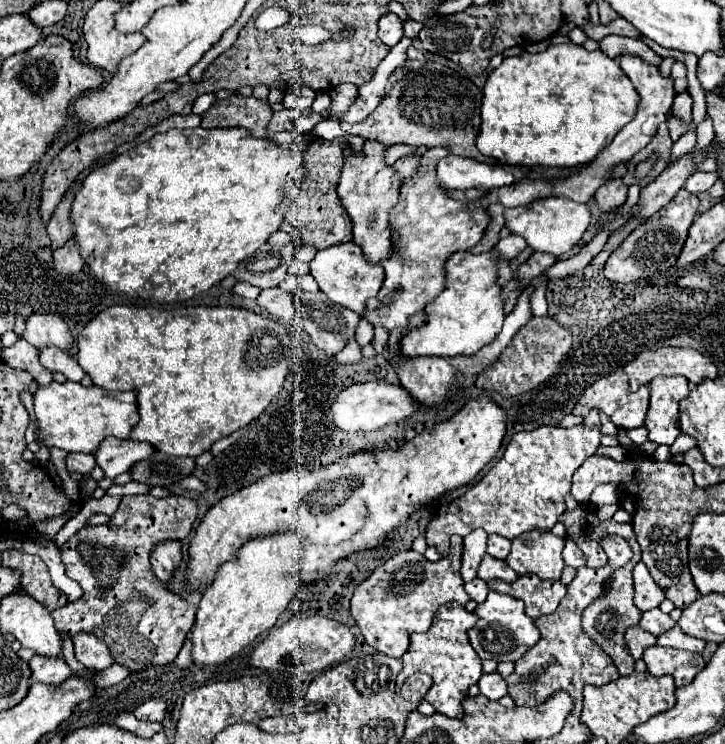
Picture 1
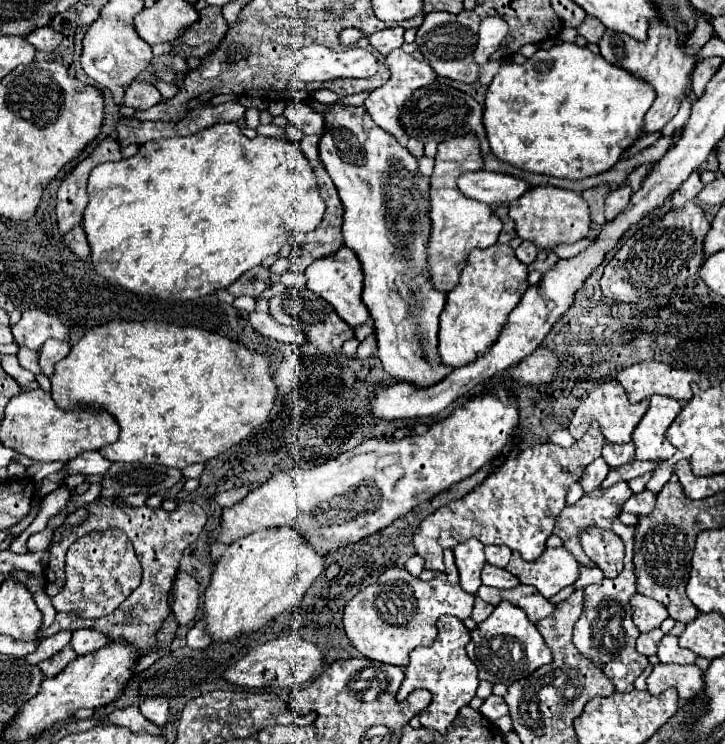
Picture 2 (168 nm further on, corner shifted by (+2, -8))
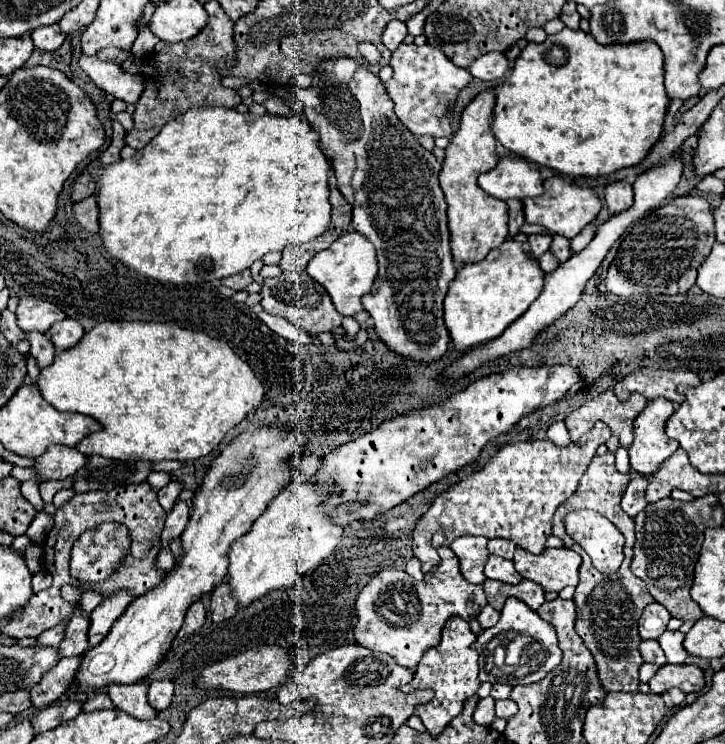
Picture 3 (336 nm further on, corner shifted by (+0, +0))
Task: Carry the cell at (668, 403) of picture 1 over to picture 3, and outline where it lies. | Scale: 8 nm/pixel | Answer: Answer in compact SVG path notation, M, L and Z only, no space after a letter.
M654 398L648 402L648 406L638 414L638 418L634 420L634 444L628 448L630 454L630 468L642 476L652 476L658 466L674 454L674 450L678 450L678 442L670 440L664 432L664 424L666 420L672 416L674 412L674 404L670 404L666 398Z

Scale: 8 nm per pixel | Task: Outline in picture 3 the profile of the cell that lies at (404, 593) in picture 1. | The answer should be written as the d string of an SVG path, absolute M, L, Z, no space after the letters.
M442 546L440 564L428 582L410 584L410 576L402 570L382 570L370 580L370 584L360 592L356 600L358 624L354 628L356 642L364 648L384 652L392 656L400 666L416 668L422 654L438 646L442 628L448 618L460 616L464 620L474 620L478 612L486 606L486 596L482 586L464 580L458 568L458 558L448 546Z

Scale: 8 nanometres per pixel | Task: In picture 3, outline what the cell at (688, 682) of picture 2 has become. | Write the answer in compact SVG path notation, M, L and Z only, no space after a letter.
M666 664L662 666L650 680L650 688L654 694L664 694L670 688L680 688L684 694L690 692L700 692L706 686L704 674L698 666L672 666Z

